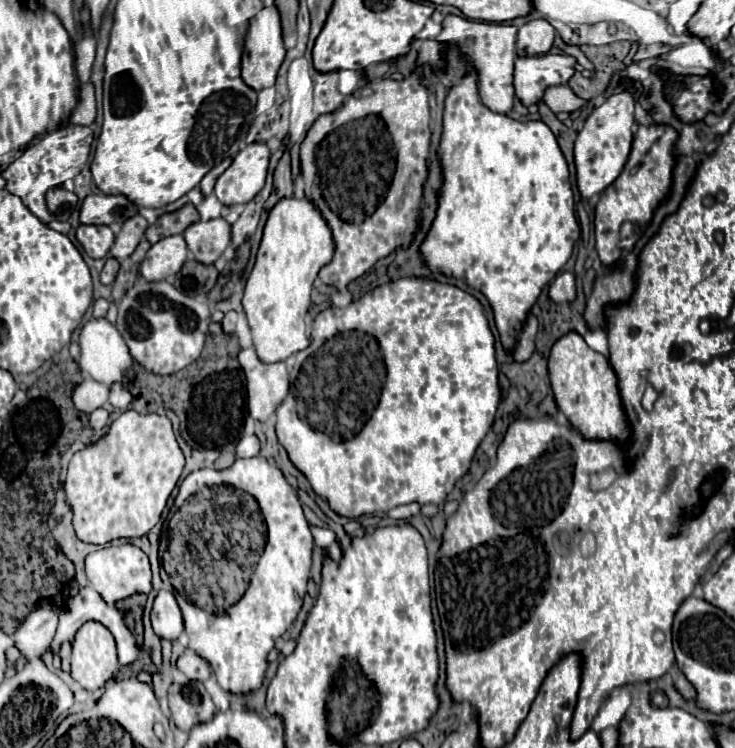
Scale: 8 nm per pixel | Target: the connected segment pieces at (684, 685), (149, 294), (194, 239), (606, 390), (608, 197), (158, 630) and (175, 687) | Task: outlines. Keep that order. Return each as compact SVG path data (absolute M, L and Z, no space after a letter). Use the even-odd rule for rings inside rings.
M679 674L679 678L675 680L675 686L677 686L677 690L687 698L687 700L691 700L691 698L695 698L697 696L697 690L695 690L695 686L683 676L683 674Z
M137 280L119 302L119 316L115 326L137 364L153 374L175 374L199 358L209 322L209 306L179 292L167 280Z
M213 218L207 222L199 220L191 224L183 232L183 236L195 260L203 264L213 264L231 244L231 226L225 218Z
M567 332L561 336L549 354L549 380L555 400L563 414L583 432L587 438L609 438L625 442L629 438L629 424L627 416L621 406L619 390L617 390L617 376L609 366L609 360L591 350L581 334Z
M657 124L639 126L635 140L633 140L629 160L625 164L625 170L601 194L601 198L595 206L595 240L597 240L599 258L605 266L615 264L625 252L633 250L633 244L639 238L639 236L621 238L621 234L619 234L621 224L631 222L639 228L645 226L651 220L657 204L667 196L669 186L671 186L671 172L675 166L675 158L673 158L675 140L677 140L677 132L669 126L657 126ZM631 168L639 168L639 172L631 174Z
M159 590L155 600L153 600L153 610L151 610L151 624L155 634L161 640L175 640L183 632L183 616L181 610L175 602L173 592L169 590Z
M175 678L169 688L169 708L179 730L189 732L193 726L213 718L215 706L201 682Z

